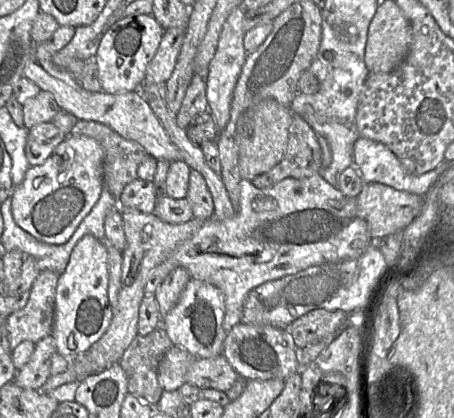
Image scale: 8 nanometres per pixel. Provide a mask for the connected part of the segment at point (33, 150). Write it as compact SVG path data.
M52 122L41 123L30 129L25 146L29 165L43 164L66 137Z

